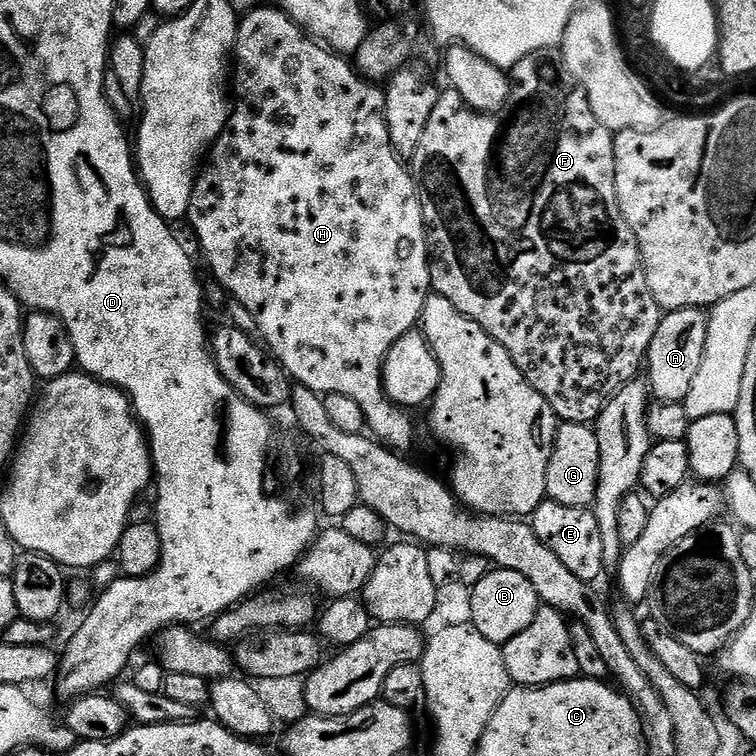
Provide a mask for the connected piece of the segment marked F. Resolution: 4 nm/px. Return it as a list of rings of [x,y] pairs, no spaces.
[[[552,50],[535,52],[526,58],[522,58],[511,68],[510,79],[512,89],[506,98],[502,114],[500,112],[476,112],[464,101],[462,94],[451,90],[441,91],[438,102],[430,114],[430,122],[426,122],[426,131],[422,133],[422,142],[418,142],[418,150],[410,157],[410,171],[412,177],[416,179],[416,189],[422,202],[424,225],[428,227],[428,251],[432,265],[432,292],[446,298],[446,302],[450,302],[450,306],[454,306],[454,310],[458,310],[466,318],[478,322],[478,326],[482,326],[482,330],[486,330],[486,334],[490,334],[490,338],[494,338],[494,342],[498,342],[511,354],[512,361],[516,363],[518,370],[524,373],[526,382],[530,382],[530,386],[534,390],[538,390],[538,394],[542,394],[542,398],[546,398],[546,402],[552,408],[552,413],[556,415],[557,421],[566,424],[592,424],[600,417],[600,411],[607,404],[610,393],[618,391],[619,388],[624,387],[626,384],[633,383],[639,377],[636,376],[639,372],[641,375],[642,365],[648,359],[650,342],[654,342],[654,334],[658,331],[660,325],[662,310],[658,306],[658,302],[654,302],[654,294],[650,294],[650,286],[646,286],[644,263],[640,257],[640,243],[634,238],[634,230],[630,230],[626,218],[622,218],[622,210],[618,206],[618,194],[614,186],[614,133],[606,126],[602,126],[602,122],[598,122],[598,118],[594,118],[594,110],[590,110],[590,102],[586,98],[584,87],[564,67],[563,59]]]

